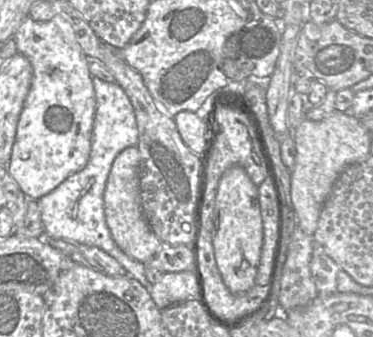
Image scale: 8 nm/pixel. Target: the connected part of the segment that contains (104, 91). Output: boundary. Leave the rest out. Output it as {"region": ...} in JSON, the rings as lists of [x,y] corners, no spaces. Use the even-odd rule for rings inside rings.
{"region":[[[92,77],[92,83],[96,110],[89,159],[83,169],[70,175],[38,200],[44,233],[47,237],[75,241],[104,250],[122,265],[128,275],[150,292],[152,284],[146,278],[144,263],[129,257],[118,247],[111,236],[104,212],[104,191],[113,161],[123,149],[137,146],[138,143],[134,108],[125,91],[116,82]]]}

